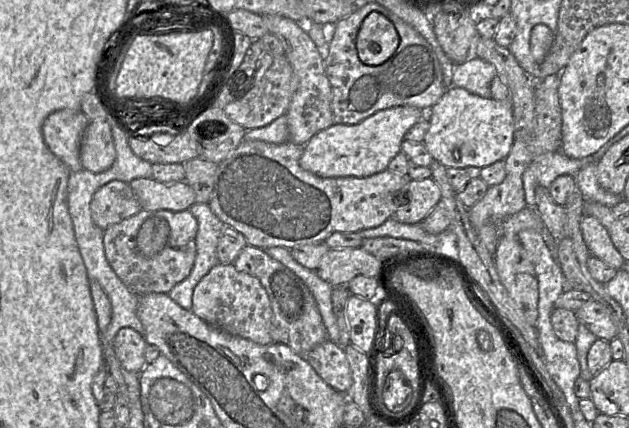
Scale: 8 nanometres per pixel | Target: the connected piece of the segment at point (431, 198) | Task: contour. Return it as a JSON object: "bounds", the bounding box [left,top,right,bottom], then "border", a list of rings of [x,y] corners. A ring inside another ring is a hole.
{"bounds":[392,178,441,224],"border":[[[433,178],[409,180],[401,192],[408,192],[408,203],[392,218],[405,224],[418,224],[441,199],[441,189]]]}

